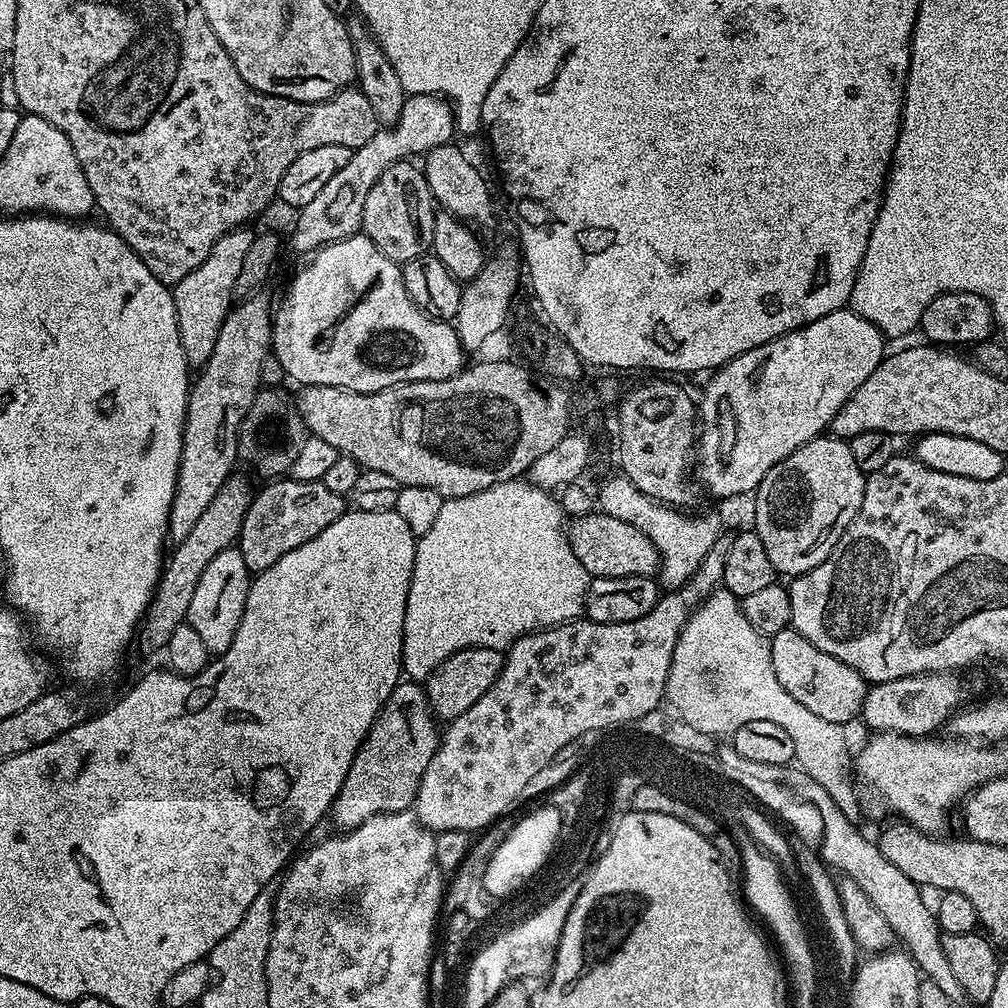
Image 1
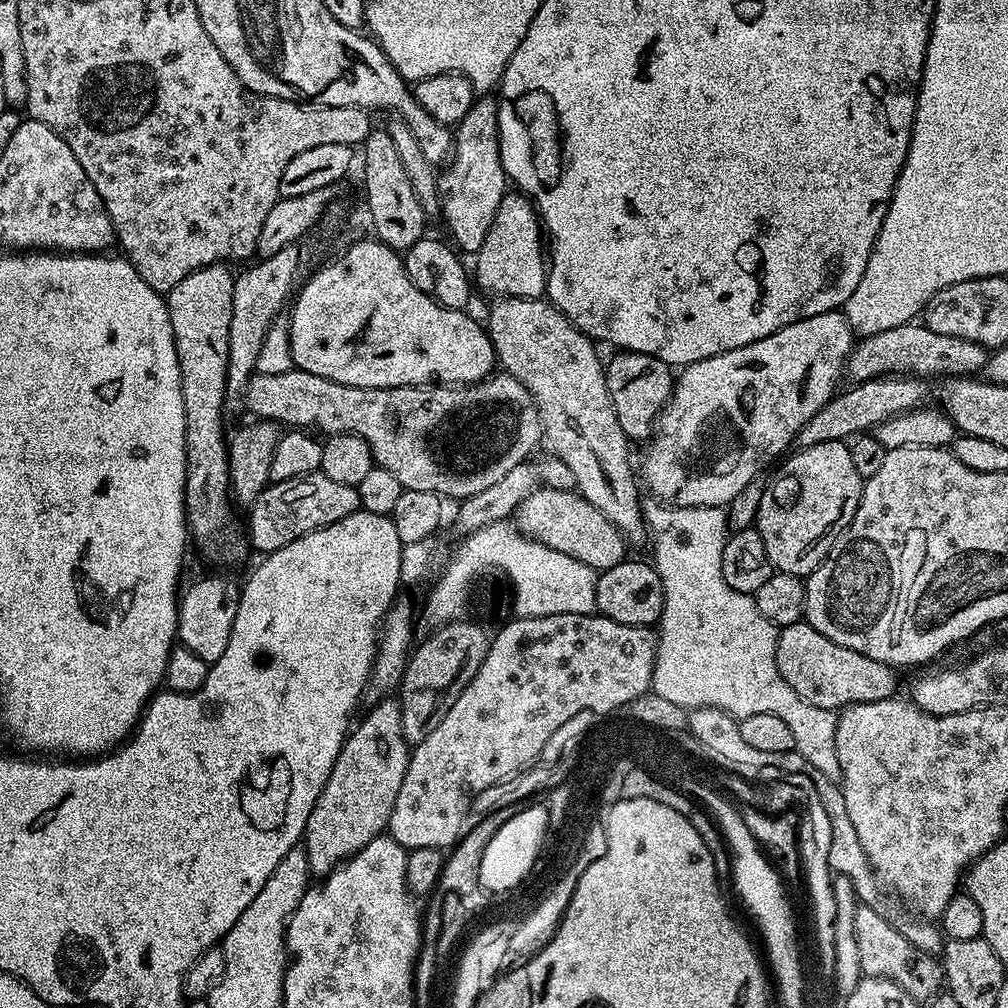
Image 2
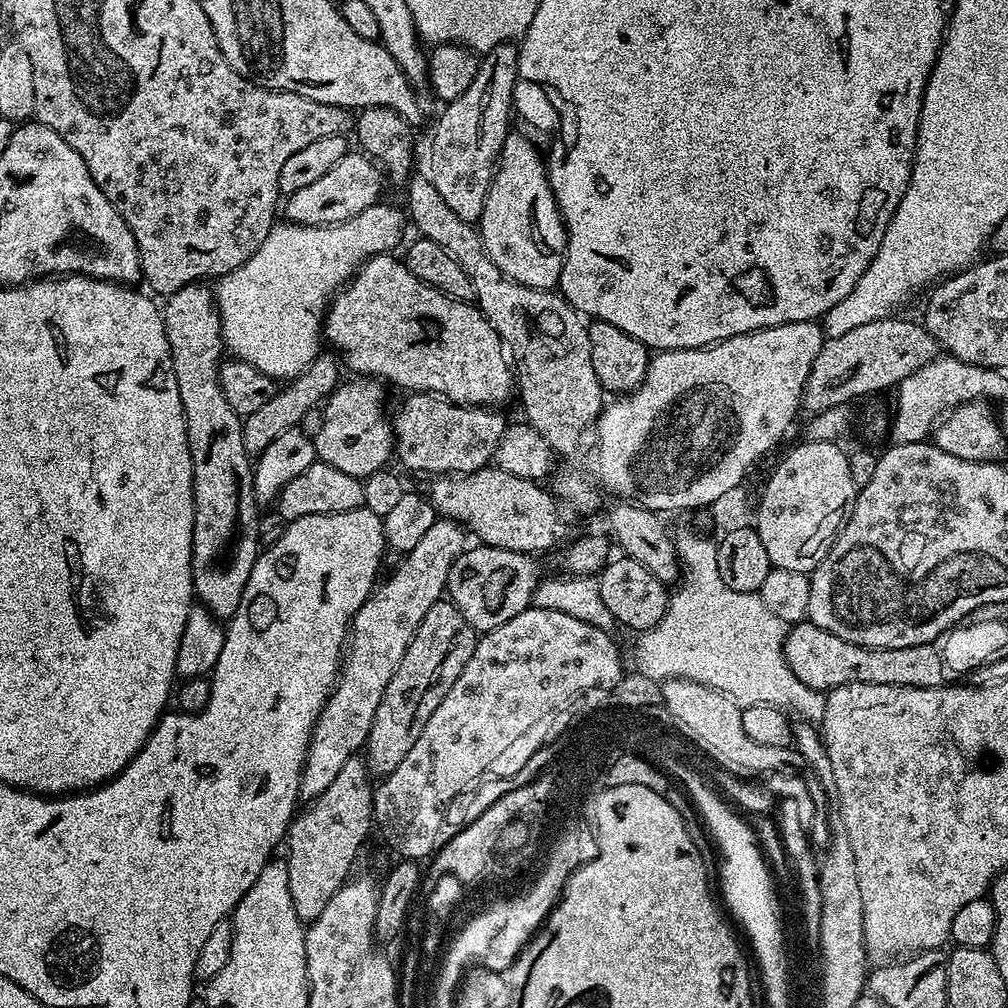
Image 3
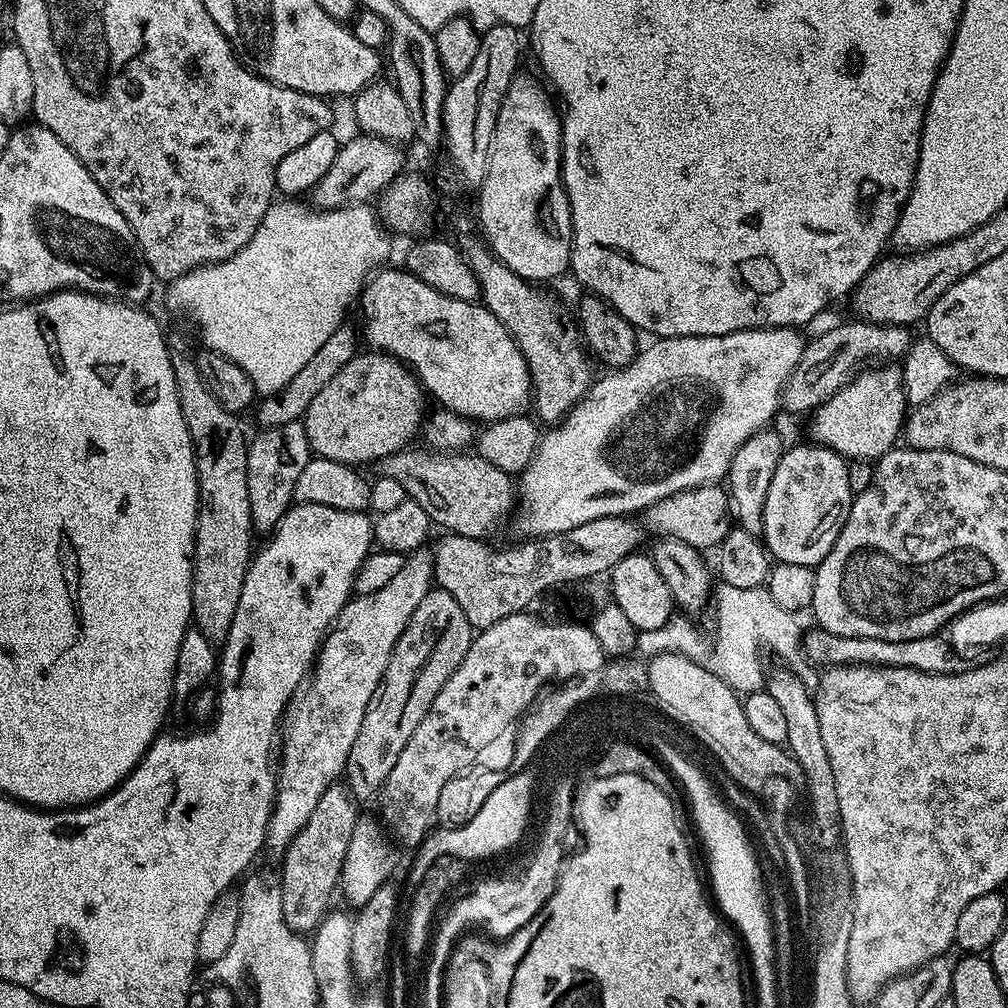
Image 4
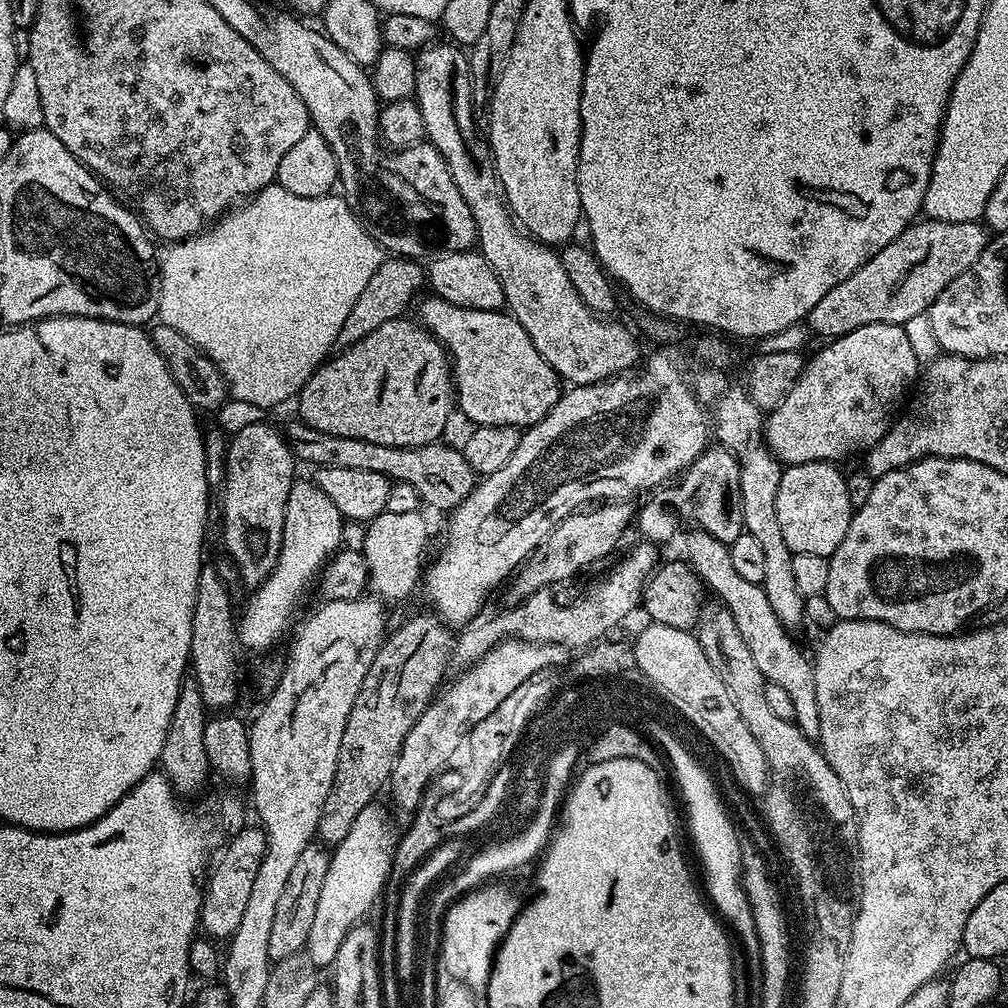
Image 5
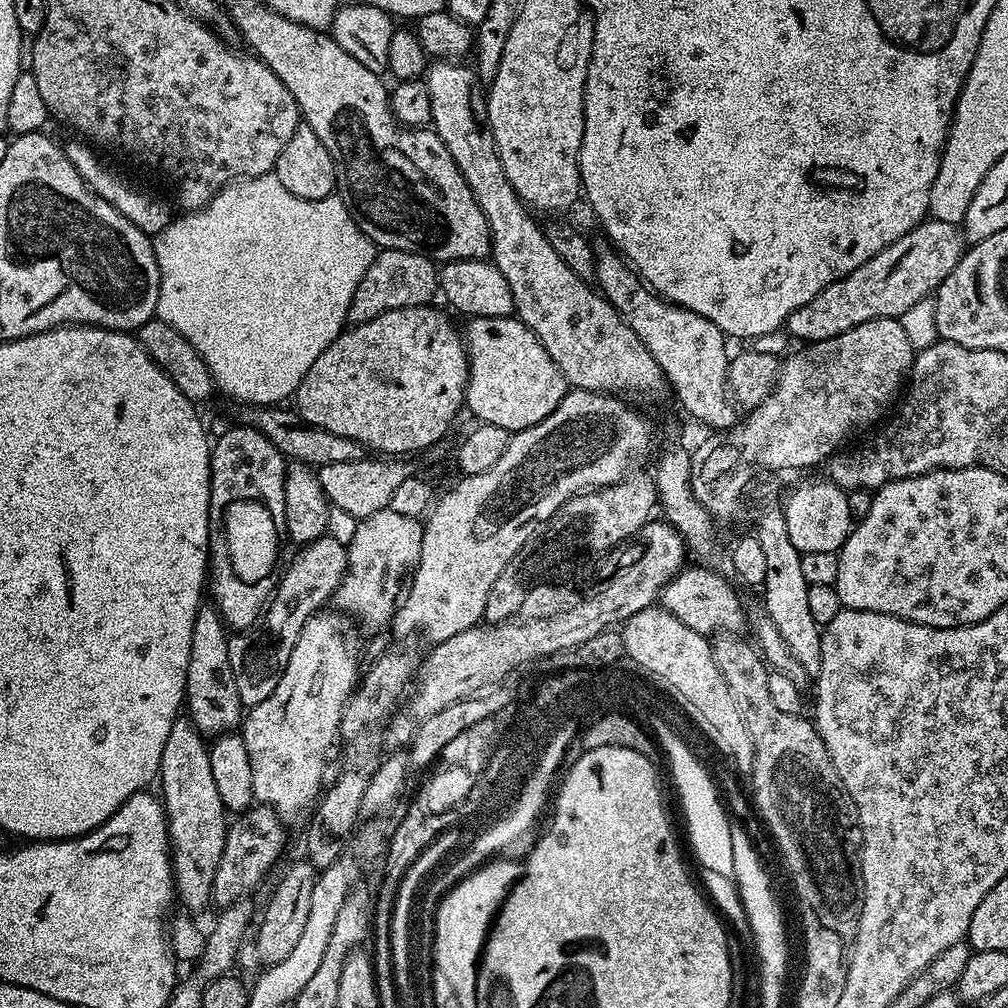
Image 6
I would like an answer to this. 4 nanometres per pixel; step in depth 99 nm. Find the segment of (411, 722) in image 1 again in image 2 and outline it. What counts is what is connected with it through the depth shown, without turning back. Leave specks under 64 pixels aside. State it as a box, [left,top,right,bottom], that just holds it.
[302,698,410,877]

